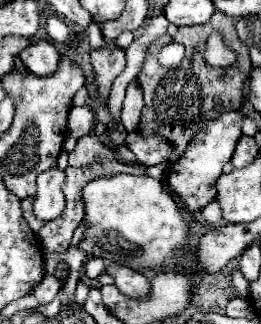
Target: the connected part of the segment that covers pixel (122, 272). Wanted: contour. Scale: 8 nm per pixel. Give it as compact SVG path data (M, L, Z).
M112 264L110 268L106 268L106 274L114 276L116 280L116 288L130 296L130 298L148 298L150 294L150 278L144 276L144 274L138 274L134 272L132 268L126 268L126 266L120 266L120 264Z

